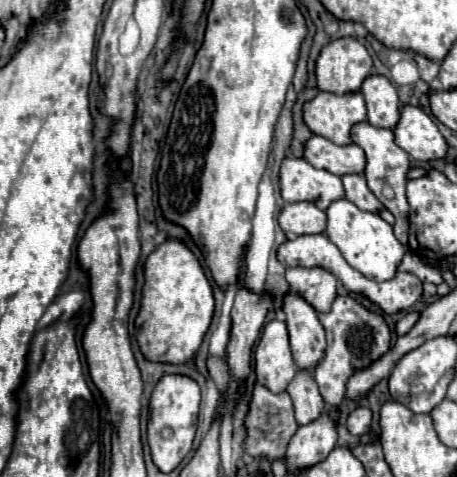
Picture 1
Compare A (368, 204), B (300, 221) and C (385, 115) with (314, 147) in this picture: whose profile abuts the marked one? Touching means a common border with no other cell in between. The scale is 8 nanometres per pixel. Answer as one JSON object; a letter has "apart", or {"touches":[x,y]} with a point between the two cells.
{"A":{"touches":[351,173]},"B":"apart","C":"apart"}

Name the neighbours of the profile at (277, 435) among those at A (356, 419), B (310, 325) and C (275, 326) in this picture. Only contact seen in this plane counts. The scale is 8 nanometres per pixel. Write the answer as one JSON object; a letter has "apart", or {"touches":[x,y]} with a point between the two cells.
{"A":"apart","B":"apart","C":{"touches":[270,390]}}

